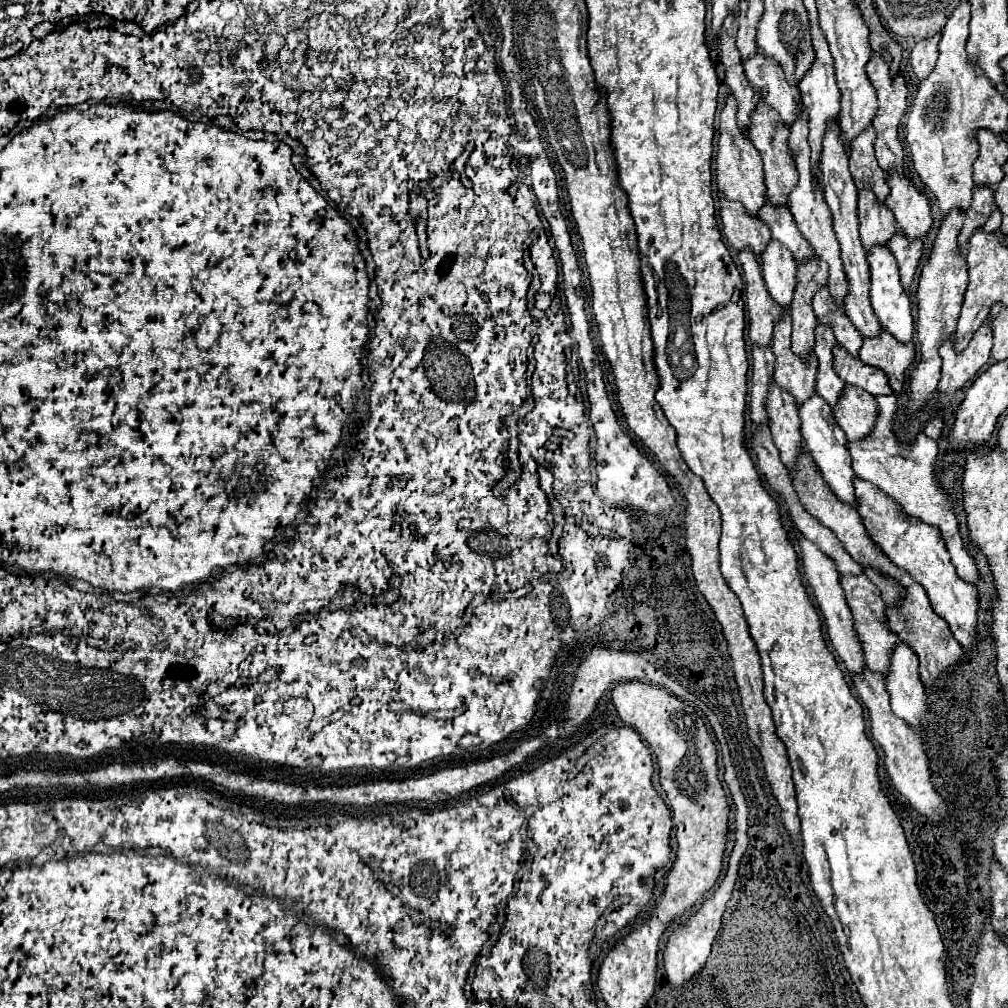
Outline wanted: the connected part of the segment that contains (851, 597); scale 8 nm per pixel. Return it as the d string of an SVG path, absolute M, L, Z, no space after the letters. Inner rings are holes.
M841 574L839 580L845 590L845 598L851 608L851 614L853 614L853 628L855 628L857 640L863 648L865 662L867 662L867 666L873 666L873 670L885 672L887 664L889 664L889 650L893 650L893 646L899 642L899 638L895 634L891 634L889 628L885 626L885 618L883 618L885 602L881 598L881 592L865 574Z

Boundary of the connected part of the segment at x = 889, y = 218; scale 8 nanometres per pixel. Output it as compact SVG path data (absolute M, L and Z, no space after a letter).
M859 190L859 234L863 248L869 250L869 246L875 244L887 244L887 240L895 234L895 218L893 212L877 202L875 194L871 190Z

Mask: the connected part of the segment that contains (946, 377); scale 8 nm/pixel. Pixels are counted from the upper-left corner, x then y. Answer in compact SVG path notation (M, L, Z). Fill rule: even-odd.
M983 324L971 338L967 350L957 354L953 350L953 342L945 342L941 346L939 356L943 360L943 370L941 370L941 382L939 382L939 392L943 394L953 394L959 388L963 388L991 358L989 350L993 346L991 342L993 334L989 330L989 324Z

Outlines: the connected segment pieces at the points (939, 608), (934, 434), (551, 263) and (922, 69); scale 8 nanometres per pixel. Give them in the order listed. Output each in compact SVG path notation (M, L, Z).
M857 476L853 478L853 486L855 486L855 500L857 500L855 510L859 512L869 538L881 548L881 552L895 566L899 566L901 570L911 574L915 578L915 582L919 582L925 588L933 610L941 618L947 620L957 642L965 650L973 648L977 644L977 634L975 634L977 608L979 608L977 590L973 584L965 582L951 566L949 552L945 550L941 534L937 534L937 530L933 530L933 526L925 526L919 518L905 514L901 510L901 506L897 502L893 502L887 494L883 494L877 486L871 486L869 482L865 482Z
M935 416L935 418L933 418L933 420L929 420L929 422L927 422L927 426L925 426L925 434L927 434L929 438L933 438L933 440L939 440L941 430L943 430L941 416Z
M539 234L539 238L529 246L529 256L539 278L549 278L549 280L557 278L557 262L547 242L547 234Z
M937 34L937 38L921 40L921 42L917 42L913 46L913 52L909 56L909 62L911 62L911 68L913 68L913 72L915 72L915 76L919 80L925 80L931 74L937 58L939 58L939 50L937 50L939 38L941 36Z

